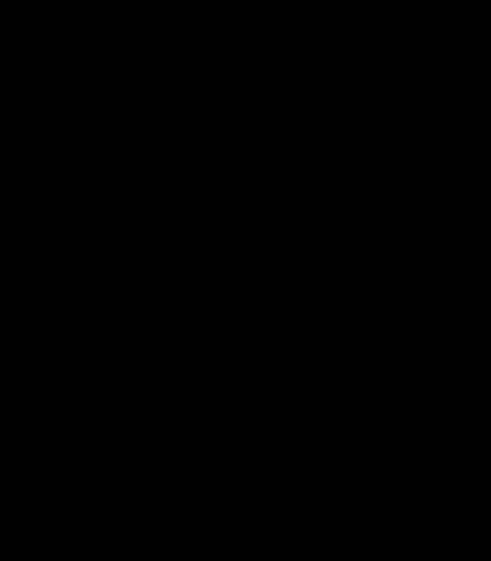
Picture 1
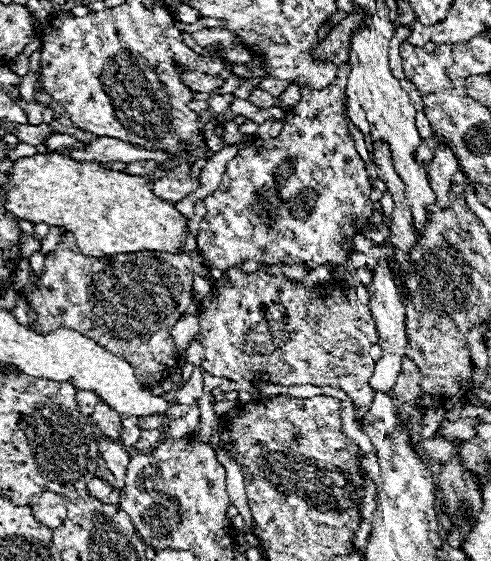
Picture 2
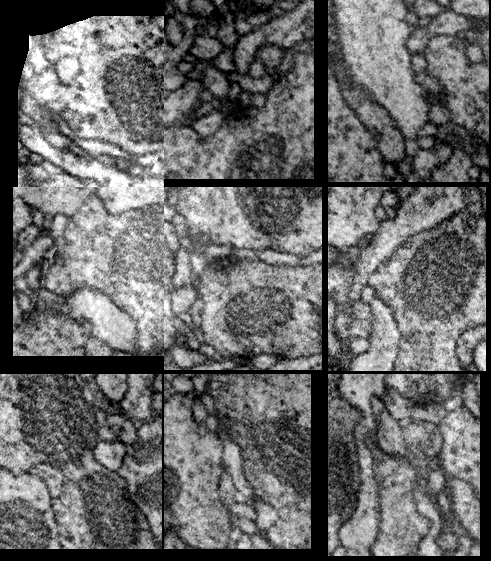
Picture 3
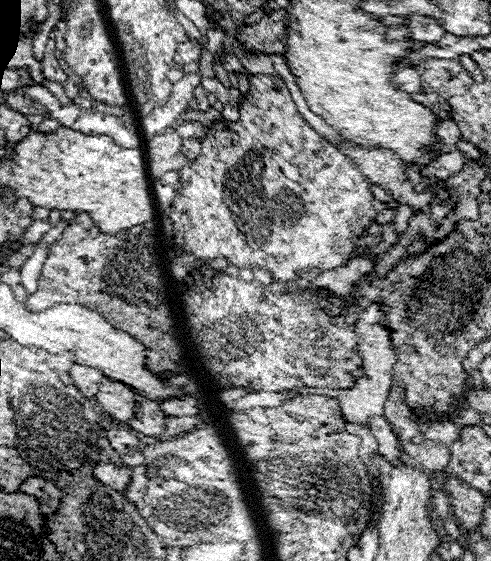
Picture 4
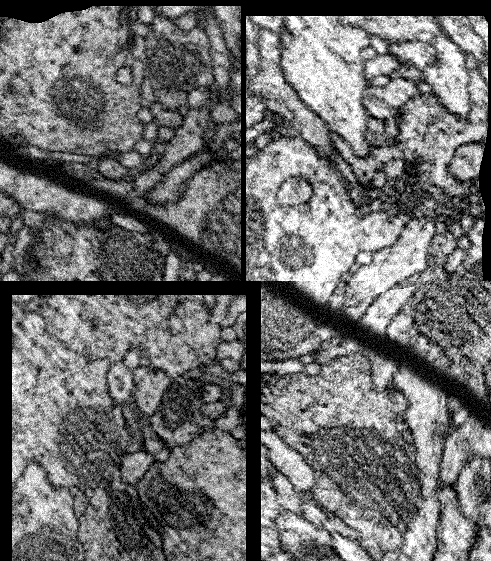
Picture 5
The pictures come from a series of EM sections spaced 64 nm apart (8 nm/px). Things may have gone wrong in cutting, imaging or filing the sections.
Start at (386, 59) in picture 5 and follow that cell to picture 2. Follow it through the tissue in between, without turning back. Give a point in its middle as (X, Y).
(407, 16)

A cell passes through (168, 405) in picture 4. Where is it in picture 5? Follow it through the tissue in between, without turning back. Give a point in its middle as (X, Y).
(210, 393)

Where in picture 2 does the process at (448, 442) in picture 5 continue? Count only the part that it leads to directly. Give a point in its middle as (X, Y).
(257, 331)

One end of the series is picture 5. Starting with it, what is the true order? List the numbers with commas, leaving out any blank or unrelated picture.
5, 3, 4, 2

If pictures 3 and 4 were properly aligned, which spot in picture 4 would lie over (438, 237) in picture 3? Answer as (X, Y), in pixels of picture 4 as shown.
(449, 251)

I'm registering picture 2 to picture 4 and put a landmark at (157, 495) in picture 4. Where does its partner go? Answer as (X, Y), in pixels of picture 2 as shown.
(140, 504)

